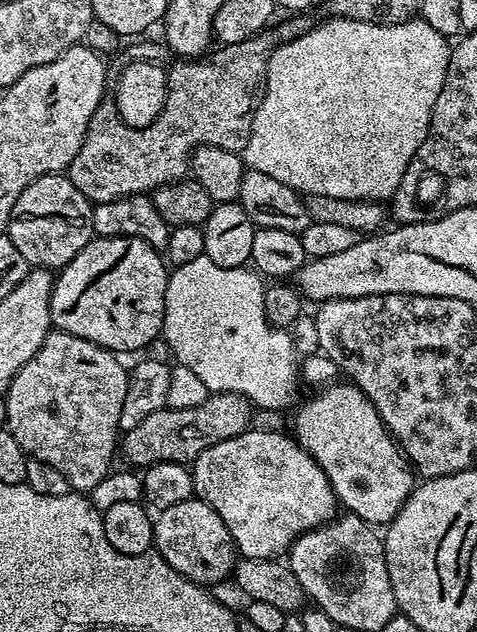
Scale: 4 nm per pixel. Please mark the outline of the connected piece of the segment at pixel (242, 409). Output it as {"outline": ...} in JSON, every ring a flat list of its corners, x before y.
{"outline":[[232,392,212,393,201,398,199,402,201,403,197,407,192,407,193,405,172,405,163,411,155,411,150,413,150,417,146,417,146,421,138,421,138,425,134,425,134,429,123,432,122,455,125,455,133,463,129,464,136,469,152,467,155,463,182,463,188,465,191,464,192,460,197,459,203,451,210,449,210,445,218,445,218,441,226,441,230,437,249,430,254,407,244,397,235,395]]}

